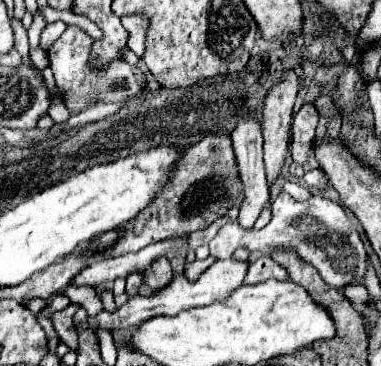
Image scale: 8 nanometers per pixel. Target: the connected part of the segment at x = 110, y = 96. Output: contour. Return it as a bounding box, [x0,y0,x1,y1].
[49,27,145,111]

